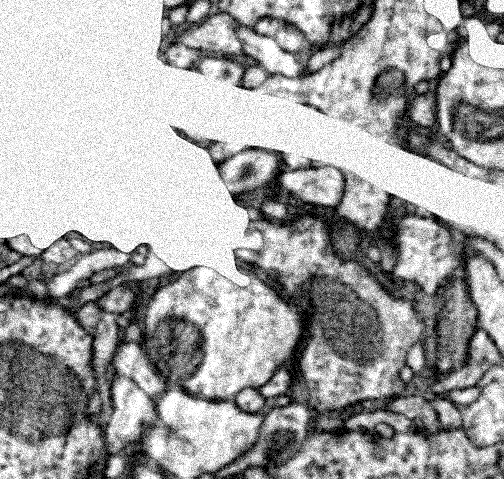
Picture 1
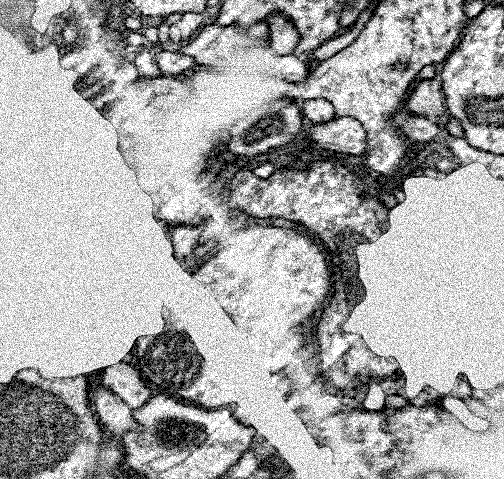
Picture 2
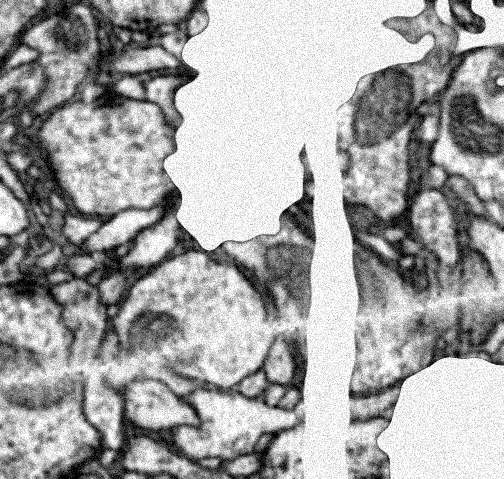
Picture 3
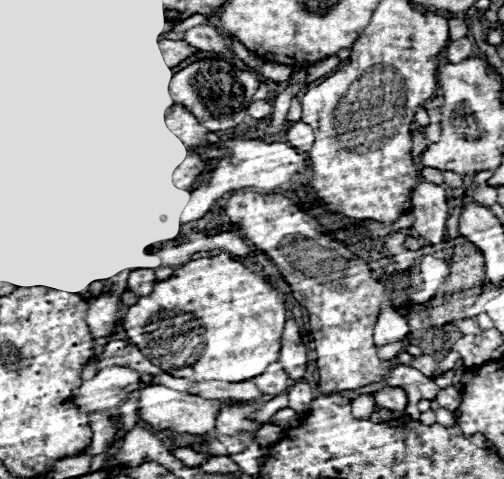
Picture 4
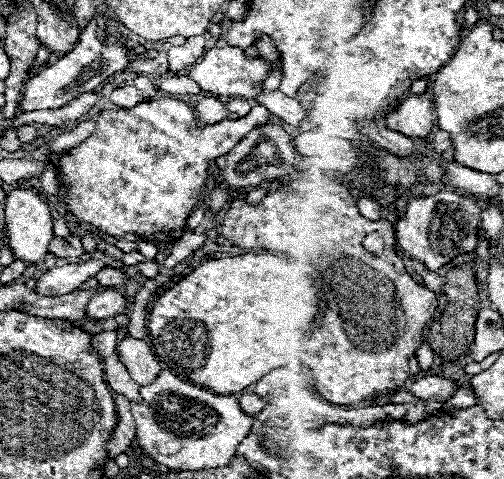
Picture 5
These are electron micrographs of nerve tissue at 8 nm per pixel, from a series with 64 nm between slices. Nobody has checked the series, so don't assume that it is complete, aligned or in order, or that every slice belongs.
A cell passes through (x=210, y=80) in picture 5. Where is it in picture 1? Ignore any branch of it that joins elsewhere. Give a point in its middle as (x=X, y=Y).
(x=218, y=34)

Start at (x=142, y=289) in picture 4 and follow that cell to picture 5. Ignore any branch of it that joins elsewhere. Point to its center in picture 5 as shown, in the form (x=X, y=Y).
(x=109, y=304)

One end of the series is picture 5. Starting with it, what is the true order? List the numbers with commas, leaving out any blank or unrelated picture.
5, 2, 1, 3, 4

